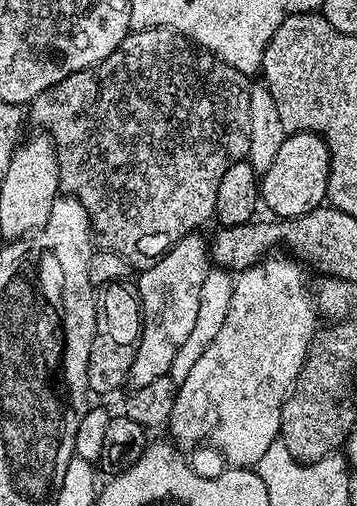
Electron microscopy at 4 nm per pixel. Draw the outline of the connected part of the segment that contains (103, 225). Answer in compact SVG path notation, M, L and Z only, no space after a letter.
M136 29L127 33L120 47L112 55L108 55L100 63L87 69L68 75L68 79L60 79L48 91L40 91L36 99L28 106L28 117L39 121L58 151L58 183L63 194L74 197L88 211L90 216L90 232L98 249L107 249L119 253L125 261L139 270L147 269L151 263L162 257L175 243L189 233L201 230L206 220L214 217L216 207L216 187L220 187L220 179L224 171L232 167L232 163L245 161L248 155L248 143L252 143L252 127L250 125L250 86L251 78L245 73L236 71L236 67L228 67L212 53L199 49L188 37L182 36L174 29Z

